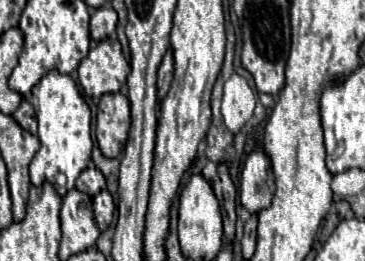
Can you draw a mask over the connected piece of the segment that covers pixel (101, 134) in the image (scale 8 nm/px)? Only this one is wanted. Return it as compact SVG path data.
M122 92L104 94L96 112L96 140L104 156L118 156L128 140L130 100Z

